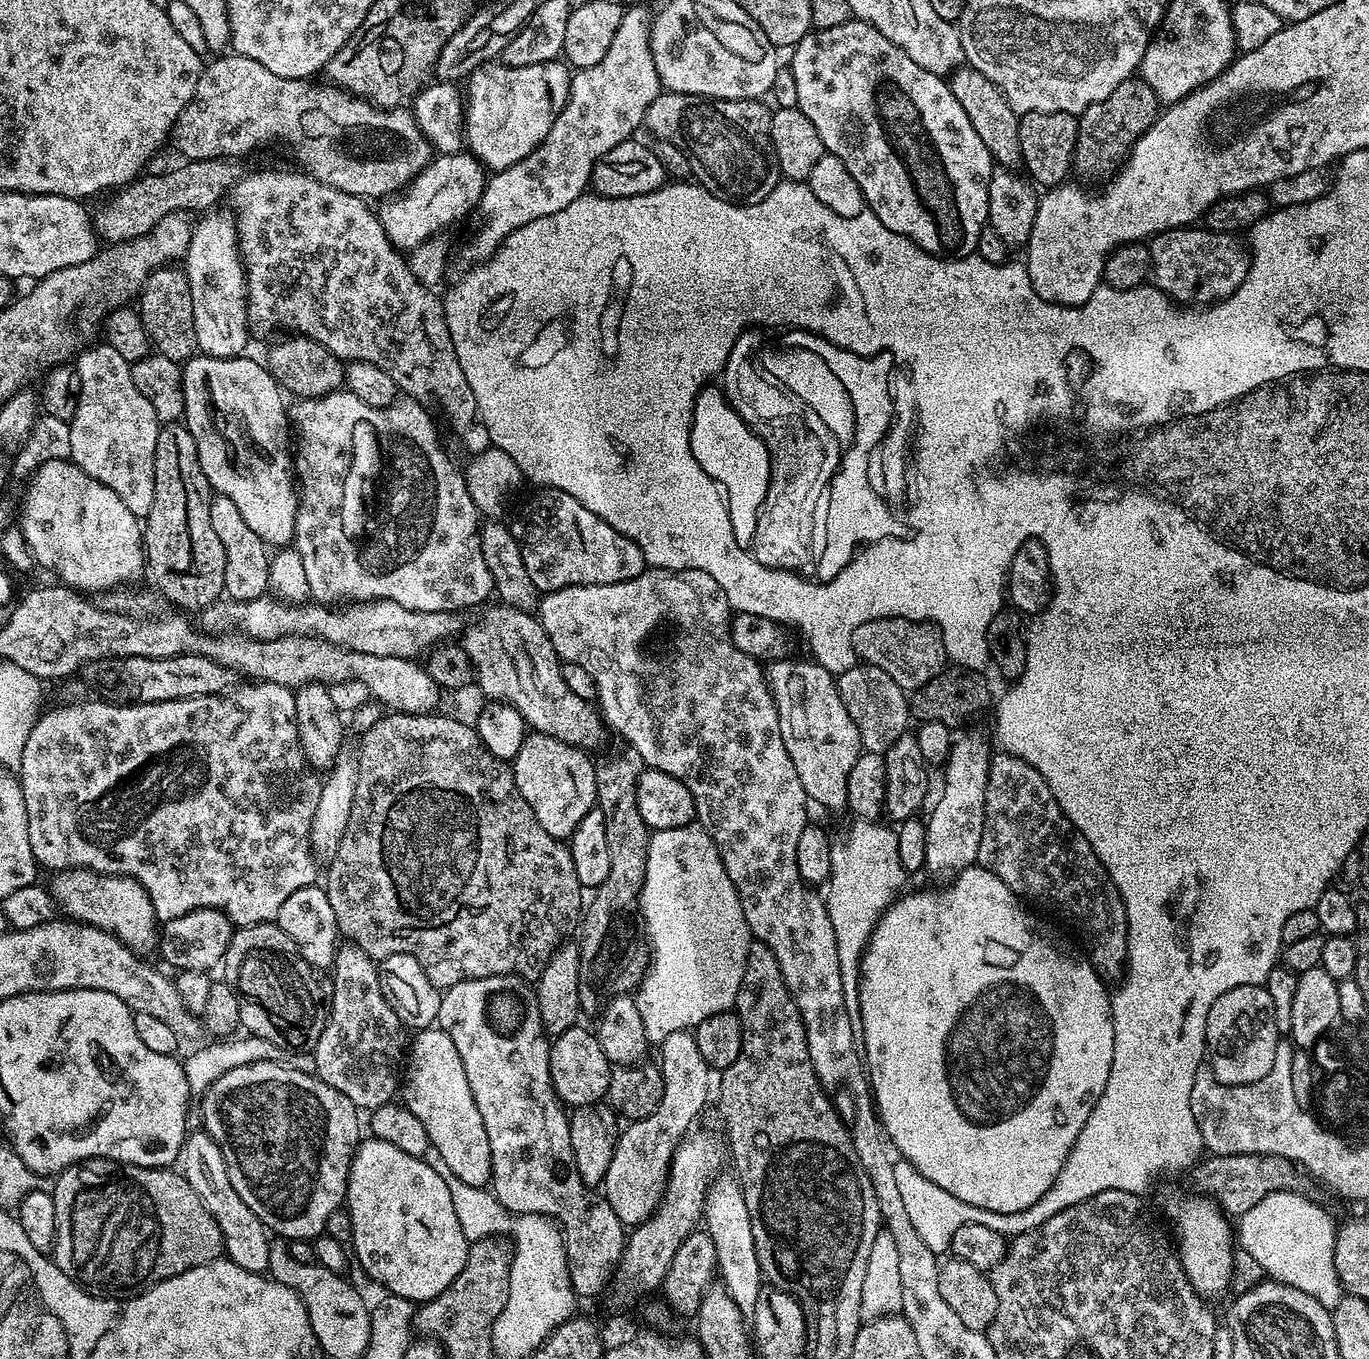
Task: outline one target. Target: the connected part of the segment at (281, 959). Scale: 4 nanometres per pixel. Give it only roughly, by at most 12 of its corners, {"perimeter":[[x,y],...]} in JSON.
{"perimeter":[[274,922],[240,926],[222,961],[240,1023],[315,1049],[332,982]]}

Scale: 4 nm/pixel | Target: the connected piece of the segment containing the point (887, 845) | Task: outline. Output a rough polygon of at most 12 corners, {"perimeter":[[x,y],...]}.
{"perimeter":[[859,818],[832,846],[826,888],[846,1010],[860,961],[906,873],[895,827]]}

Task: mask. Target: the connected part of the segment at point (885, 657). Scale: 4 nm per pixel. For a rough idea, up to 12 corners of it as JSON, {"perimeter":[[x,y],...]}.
{"perimeter":[[901,616],[858,626],[857,661],[909,694],[946,667],[939,628]]}

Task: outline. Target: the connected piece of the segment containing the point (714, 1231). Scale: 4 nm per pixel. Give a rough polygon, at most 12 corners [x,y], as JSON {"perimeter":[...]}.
{"perimeter":[[717,1175],[702,1224],[722,1286],[754,1314],[762,1287],[750,1210],[735,1175]]}

